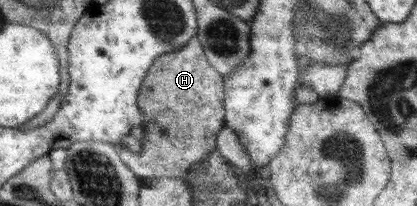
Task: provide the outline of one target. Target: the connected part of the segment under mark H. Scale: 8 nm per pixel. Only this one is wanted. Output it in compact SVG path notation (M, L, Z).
M198 36L175 52L156 57L138 95L144 115L143 150L135 153L122 147L119 158L139 179L183 178L189 168L200 175L202 167L198 161L216 149L217 134L226 125L223 98L222 77L209 63Z

